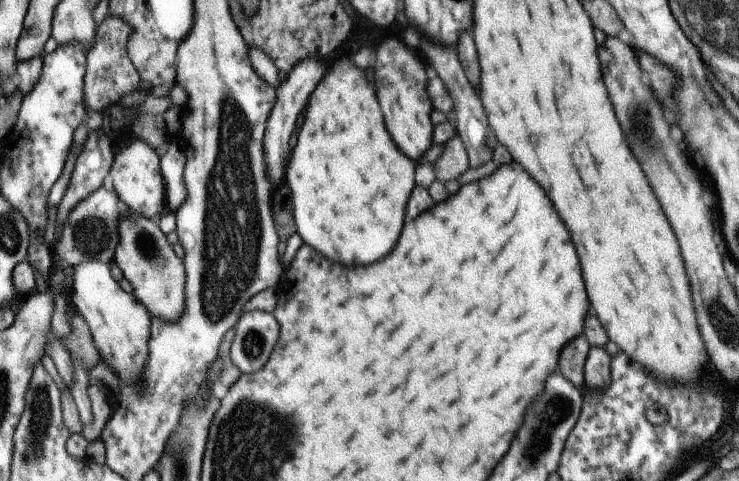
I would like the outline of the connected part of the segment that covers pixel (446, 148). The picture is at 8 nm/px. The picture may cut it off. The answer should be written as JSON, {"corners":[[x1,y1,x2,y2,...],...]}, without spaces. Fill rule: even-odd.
{"corners":[[457,128,452,138,449,138,442,146,443,151,433,167,435,178,445,183,448,180,457,179,460,174,467,170,469,156,461,136,457,133]]}

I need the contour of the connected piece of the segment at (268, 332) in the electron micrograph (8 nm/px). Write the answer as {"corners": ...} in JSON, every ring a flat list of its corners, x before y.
{"corners":[[252,311,242,313,237,321,230,358,242,375,264,368,279,337,279,324,273,313]]}

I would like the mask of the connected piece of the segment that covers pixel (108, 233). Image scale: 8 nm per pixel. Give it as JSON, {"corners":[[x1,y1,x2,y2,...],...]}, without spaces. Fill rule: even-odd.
{"corners":[[108,183,104,184,70,211,67,219,62,223,60,235,52,244,53,254,57,255,62,264,73,267,87,260,111,264,118,244,118,219,126,210,129,208,120,200,117,192]]}

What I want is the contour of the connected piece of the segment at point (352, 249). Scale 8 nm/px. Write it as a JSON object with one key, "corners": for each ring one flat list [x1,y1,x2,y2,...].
{"corners":[[338,60,316,86,304,112,304,128,299,132,297,145,291,150,284,182,290,186,293,213,302,240,314,250,322,252,328,260,340,264,372,264,392,250,396,244,404,218,406,202,416,186,414,170,416,162,404,156,394,144,384,126,384,118,364,72,352,64,352,60]]}

